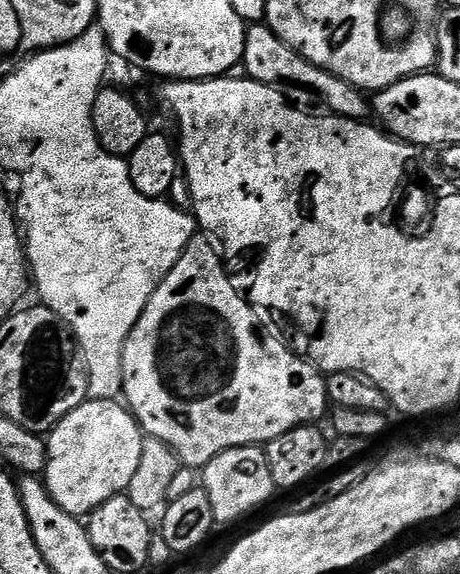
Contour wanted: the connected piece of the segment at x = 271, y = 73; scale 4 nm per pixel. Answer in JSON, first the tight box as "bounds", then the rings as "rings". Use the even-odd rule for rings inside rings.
{"bounds":[241,22,369,121],"rings":[[[264,22],[252,24],[248,27],[245,38],[245,54],[241,61],[241,68],[250,79],[270,84],[272,86],[284,86],[283,84],[296,84],[299,88],[308,88],[311,92],[316,92],[323,99],[323,104],[328,113],[337,116],[347,116],[351,120],[366,121],[369,116],[369,100],[366,95],[355,85],[313,66],[293,46],[281,42],[277,34],[272,30],[271,25]]]}

